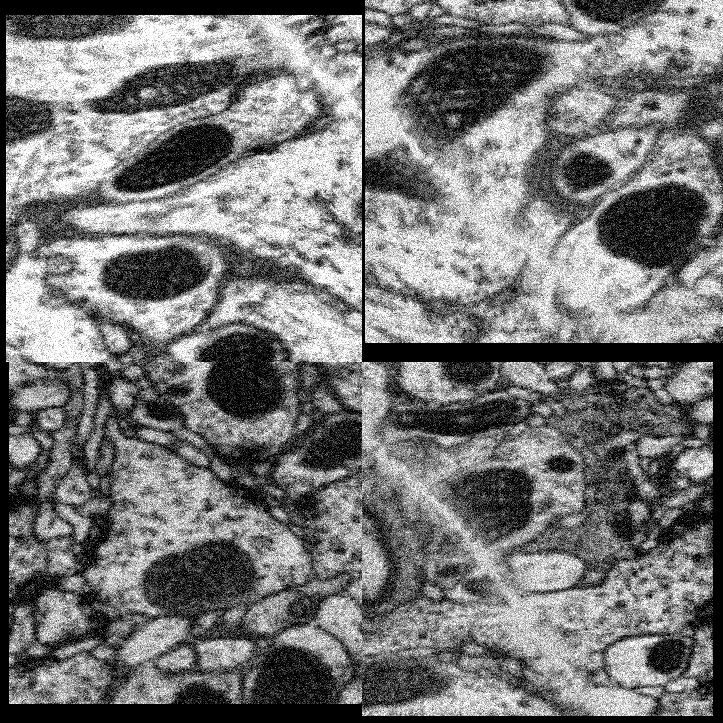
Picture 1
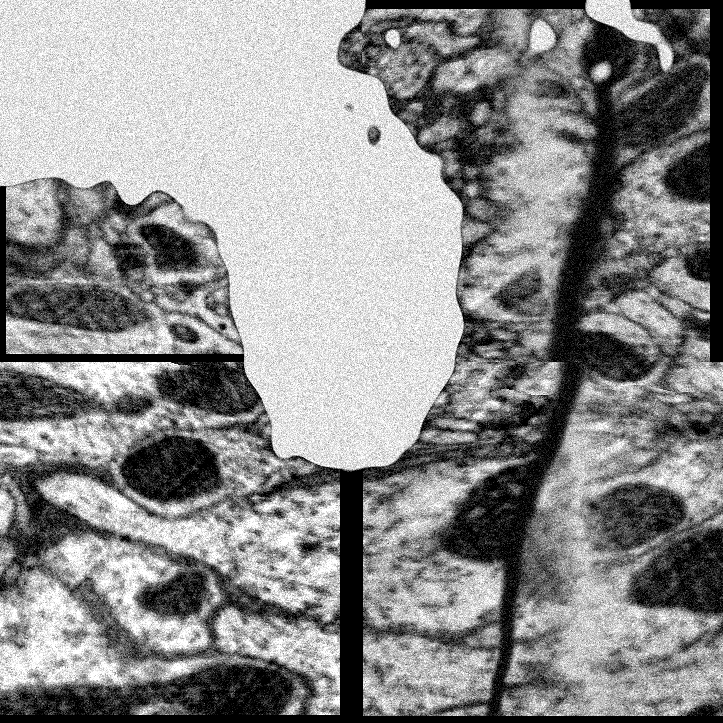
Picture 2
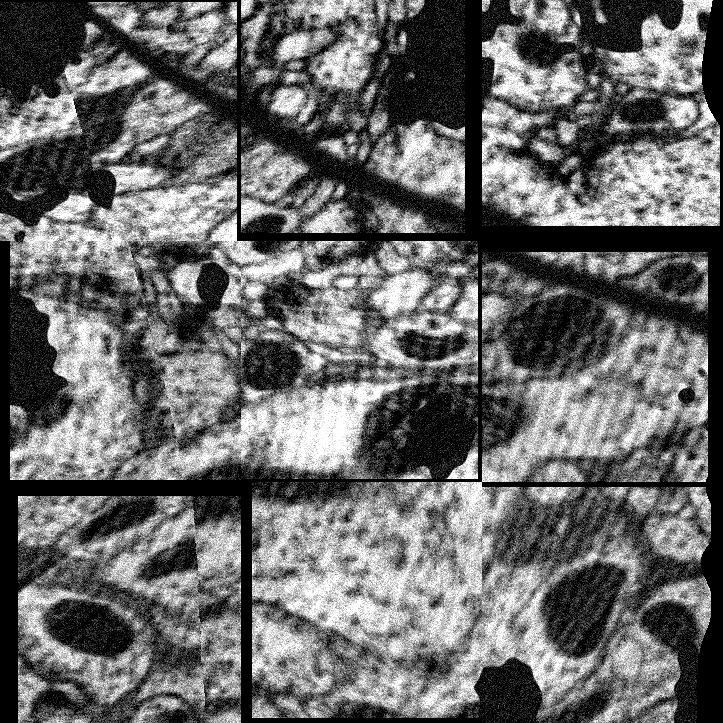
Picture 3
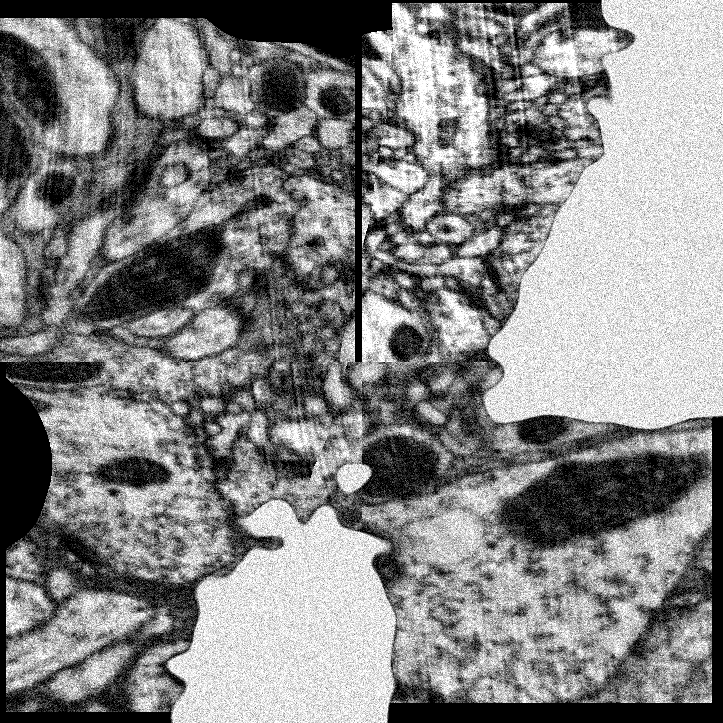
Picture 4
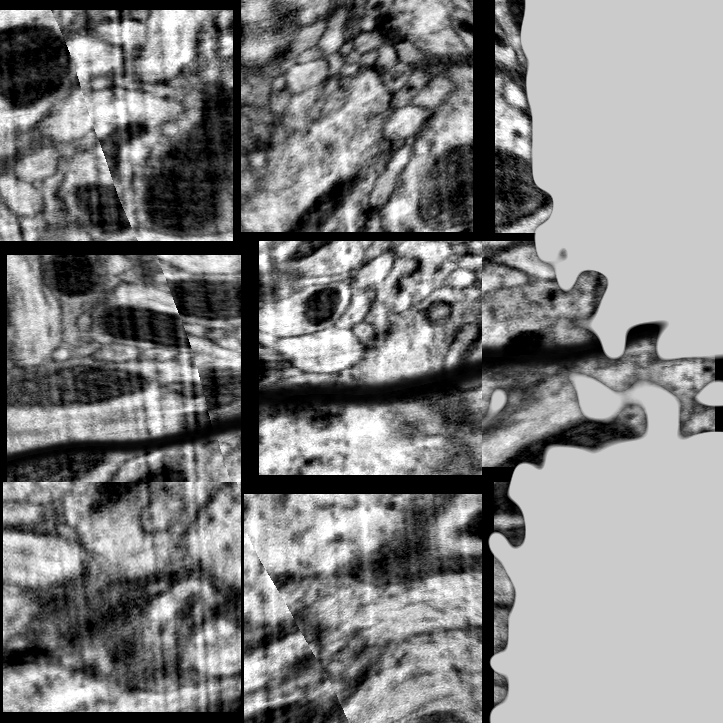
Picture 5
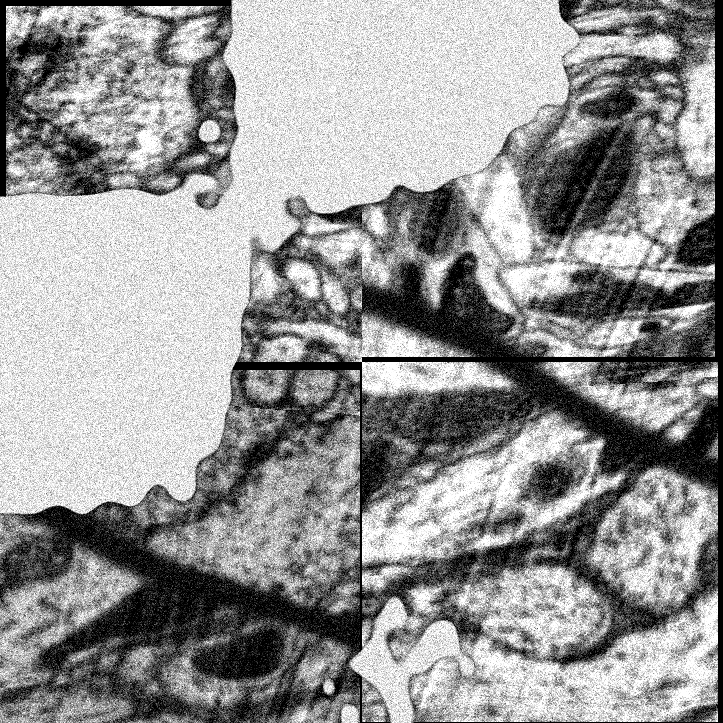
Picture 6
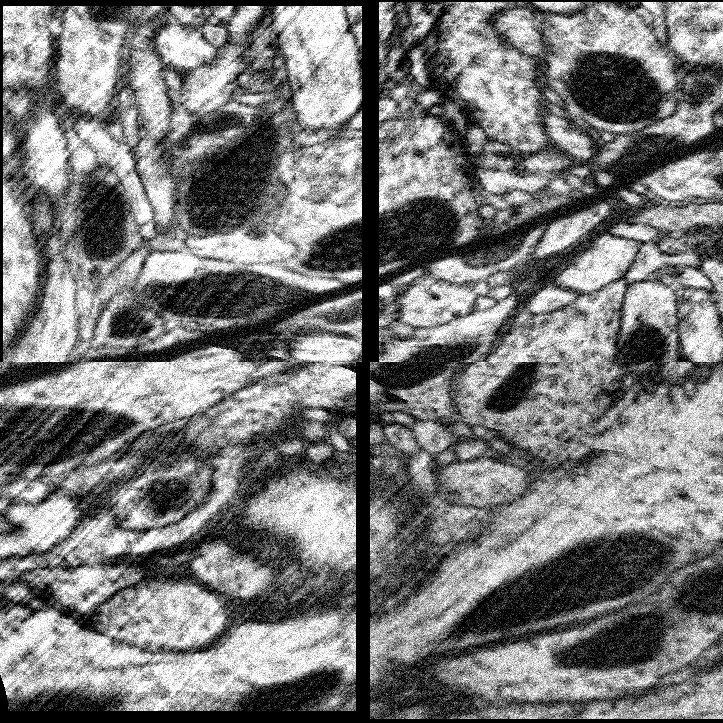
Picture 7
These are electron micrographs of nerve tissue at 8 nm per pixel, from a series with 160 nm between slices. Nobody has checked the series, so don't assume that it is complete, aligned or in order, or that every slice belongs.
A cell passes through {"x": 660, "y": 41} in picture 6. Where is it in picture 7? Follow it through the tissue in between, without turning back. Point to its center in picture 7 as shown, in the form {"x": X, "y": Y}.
{"x": 182, "y": 48}

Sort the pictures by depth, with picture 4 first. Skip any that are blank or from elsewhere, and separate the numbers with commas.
4, 3, 1, 2, 5, 7, 6

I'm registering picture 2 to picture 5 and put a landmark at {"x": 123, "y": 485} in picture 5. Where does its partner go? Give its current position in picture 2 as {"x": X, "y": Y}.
{"x": 156, "y": 470}

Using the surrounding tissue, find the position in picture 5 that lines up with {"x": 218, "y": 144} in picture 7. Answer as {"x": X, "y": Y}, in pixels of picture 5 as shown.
{"x": 162, "y": 137}

